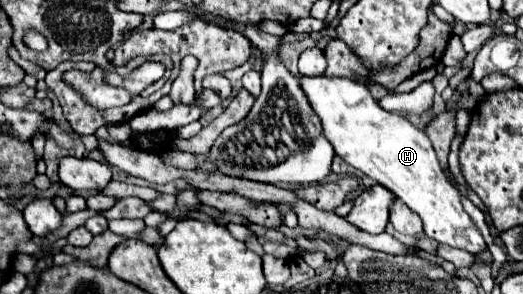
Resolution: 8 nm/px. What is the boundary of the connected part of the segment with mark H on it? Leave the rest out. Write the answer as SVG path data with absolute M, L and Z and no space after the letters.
M327 75L325 77L299 77L299 83L301 83L301 89L303 89L307 101L311 103L313 111L321 119L323 133L325 133L327 141L331 141L335 153L343 161L347 161L351 167L363 171L367 177L371 177L377 183L381 183L383 187L387 187L411 211L415 211L423 219L423 227L425 227L427 237L431 237L431 239L435 239L439 243L457 247L457 249L465 249L465 251L469 251L473 255L477 255L485 247L485 241L483 241L479 229L475 227L471 217L461 207L459 193L445 179L445 173L443 173L443 169L441 169L441 165L437 161L435 149L433 149L429 137L423 131L413 127L403 115L385 111L379 105L379 101L375 101L373 95L361 83L347 81L347 77L327 77Z

